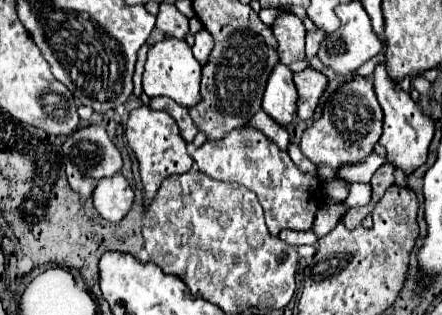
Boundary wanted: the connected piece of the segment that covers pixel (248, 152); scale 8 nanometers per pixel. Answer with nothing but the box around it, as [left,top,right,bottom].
[191,127,321,235]

